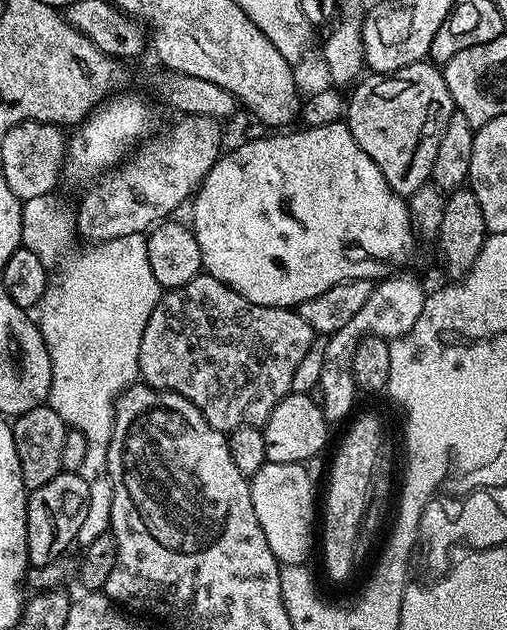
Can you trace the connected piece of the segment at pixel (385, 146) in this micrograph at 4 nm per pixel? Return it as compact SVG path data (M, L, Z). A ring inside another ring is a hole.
M432 62L411 64L397 72L365 75L352 90L352 97L349 95L346 100L346 127L352 135L352 143L376 163L378 170L382 170L392 192L405 198L412 196L418 186L432 179L434 158L438 158L438 142L442 142L442 133L454 111L443 71Z

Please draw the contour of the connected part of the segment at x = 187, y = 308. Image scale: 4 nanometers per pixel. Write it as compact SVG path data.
M201 274L195 276L190 282L186 282L186 286L167 289L154 306L154 314L150 314L150 318L146 322L146 330L142 334L142 346L138 350L139 379L152 388L182 394L190 402L194 402L194 406L198 406L198 410L206 418L206 422L210 422L210 426L219 432L227 434L242 426L263 429L264 424L270 418L270 410L274 410L274 406L278 406L280 399L292 391L294 370L298 367L298 362L302 362L306 350L310 350L313 339L314 333L310 322L306 322L306 318L302 318L299 311L252 304L246 298L242 298L242 294L230 290L230 286L218 282L218 278Z

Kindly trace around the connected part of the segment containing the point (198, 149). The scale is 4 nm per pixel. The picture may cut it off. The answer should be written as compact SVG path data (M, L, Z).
M181 115L177 120L180 121L170 125L161 136L149 135L127 159L117 164L115 168L109 168L95 181L97 184L85 194L80 202L80 209L75 209L74 212L74 227L81 241L99 242L147 233L153 226L169 219L179 204L185 205L189 201L199 188L204 175L222 155L222 147L220 148L222 124L221 121L209 116Z

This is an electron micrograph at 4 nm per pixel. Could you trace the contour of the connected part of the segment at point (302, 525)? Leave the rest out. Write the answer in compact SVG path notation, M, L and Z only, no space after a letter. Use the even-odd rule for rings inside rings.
M265 462L250 477L250 502L254 502L254 514L258 518L258 526L262 526L262 534L266 534L266 542L270 542L270 550L281 565L303 565L304 559L314 552L314 533L318 528L318 488L312 485L312 476L304 464L290 462Z

